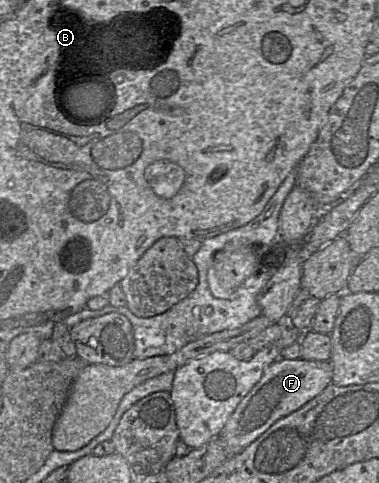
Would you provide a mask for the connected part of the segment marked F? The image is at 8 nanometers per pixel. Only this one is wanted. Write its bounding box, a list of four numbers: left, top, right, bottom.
[219,361,333,456]

